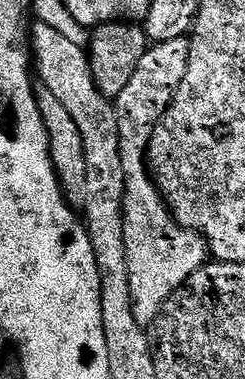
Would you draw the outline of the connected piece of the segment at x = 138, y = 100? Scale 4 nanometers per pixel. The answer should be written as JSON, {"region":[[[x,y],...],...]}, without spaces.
{"region":[[[176,39],[166,43],[150,46],[145,56],[139,61],[131,81],[127,81],[127,89],[119,93],[115,100],[117,124],[119,125],[119,161],[123,169],[125,196],[121,202],[123,209],[123,245],[125,246],[125,264],[127,277],[131,281],[131,309],[135,313],[135,321],[148,328],[157,320],[157,315],[180,287],[184,287],[194,273],[207,262],[207,244],[195,231],[180,227],[173,215],[165,206],[165,199],[157,189],[147,166],[149,143],[153,140],[153,130],[165,116],[165,111],[173,104],[173,95],[187,73],[189,60],[189,39]]]}

